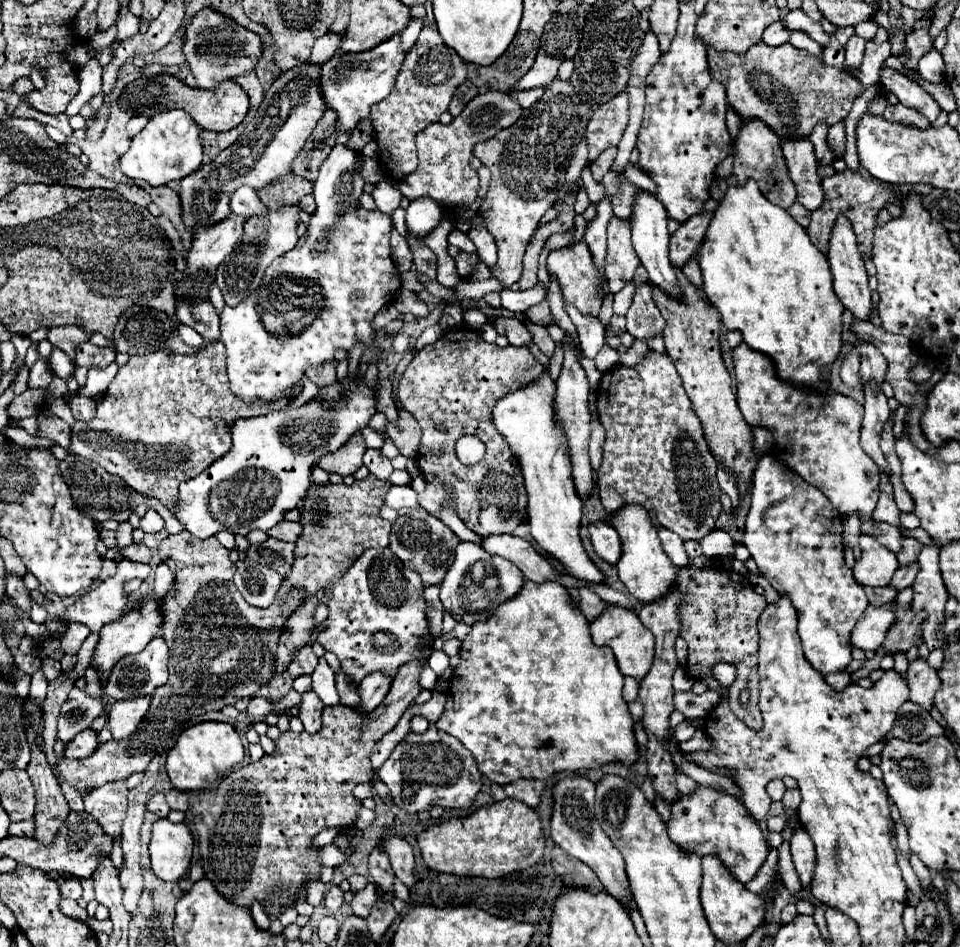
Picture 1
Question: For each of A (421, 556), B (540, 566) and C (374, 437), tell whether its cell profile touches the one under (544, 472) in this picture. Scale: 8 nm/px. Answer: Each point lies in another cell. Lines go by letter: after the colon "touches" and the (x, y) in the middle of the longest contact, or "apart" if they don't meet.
A: apart
B: touches (541, 551)
C: apart

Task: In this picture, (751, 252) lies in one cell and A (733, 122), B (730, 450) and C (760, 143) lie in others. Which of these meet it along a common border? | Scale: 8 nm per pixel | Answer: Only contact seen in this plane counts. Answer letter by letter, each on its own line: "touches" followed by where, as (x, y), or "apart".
A: apart
B: touches (713, 306)
C: touches (762, 193)

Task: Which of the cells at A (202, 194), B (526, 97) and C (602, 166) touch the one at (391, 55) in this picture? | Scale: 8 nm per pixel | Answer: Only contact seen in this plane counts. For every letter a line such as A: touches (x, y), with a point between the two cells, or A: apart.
A: touches (320, 88)
B: apart
C: apart

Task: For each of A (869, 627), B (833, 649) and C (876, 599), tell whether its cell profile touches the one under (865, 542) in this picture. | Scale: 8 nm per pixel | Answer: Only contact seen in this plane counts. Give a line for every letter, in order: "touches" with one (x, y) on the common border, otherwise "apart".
A: apart
B: touches (855, 579)
C: touches (876, 586)

